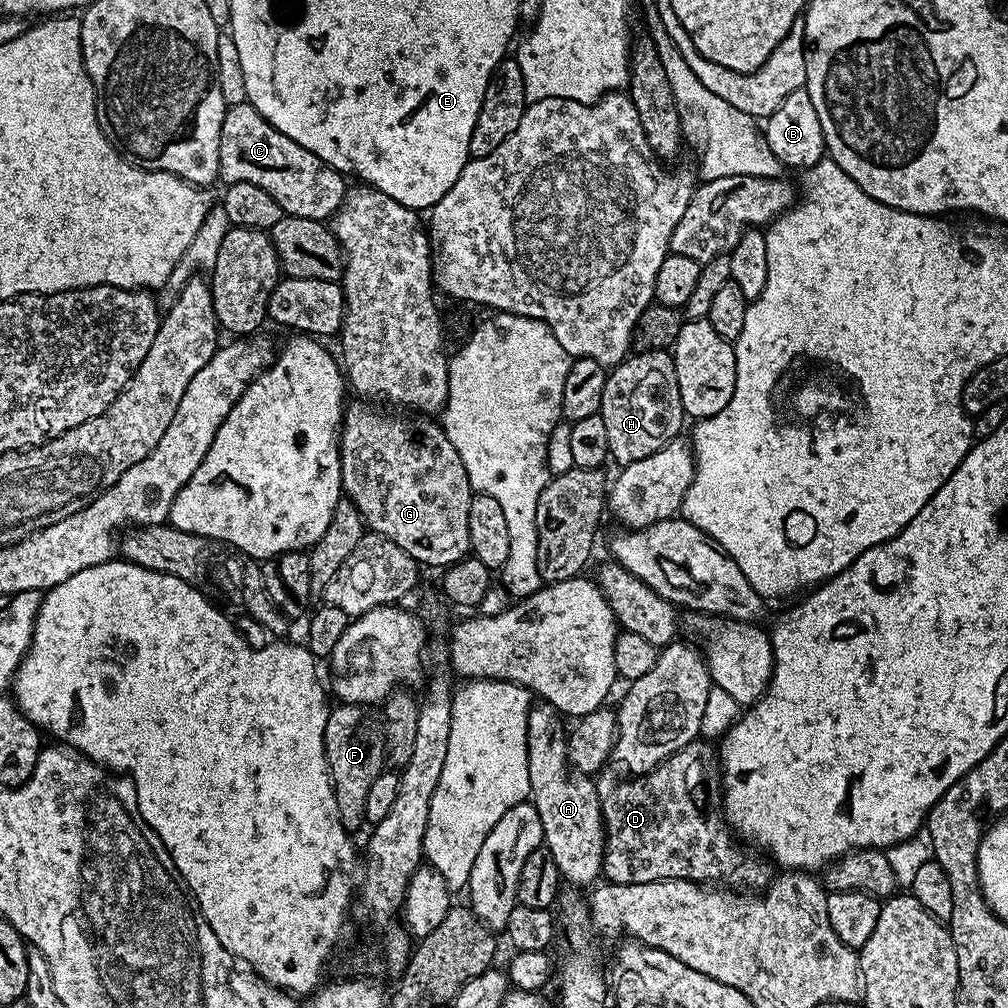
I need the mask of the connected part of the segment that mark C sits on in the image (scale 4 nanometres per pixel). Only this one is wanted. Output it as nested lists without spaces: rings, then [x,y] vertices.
[[[247,102],[225,107],[218,158],[219,179],[225,185],[250,182],[250,186],[262,186],[289,216],[327,221],[335,216],[344,200],[345,177],[324,164],[322,158],[310,154],[306,146],[298,146],[294,138],[286,138]]]

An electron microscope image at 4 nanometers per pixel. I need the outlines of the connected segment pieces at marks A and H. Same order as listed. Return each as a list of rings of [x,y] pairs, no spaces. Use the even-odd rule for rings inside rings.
[[[536,702],[528,709],[528,791],[531,804],[538,810],[538,818],[542,818],[543,847],[554,854],[561,877],[572,886],[592,886],[601,879],[604,871],[604,815],[600,809],[596,780],[570,771],[568,737],[563,723],[565,721],[554,706]]]
[[[659,348],[636,352],[615,365],[604,383],[599,413],[606,422],[609,457],[613,461],[616,459],[617,465],[650,458],[650,454],[677,439],[686,417],[678,394],[678,374],[674,370],[671,351]]]

